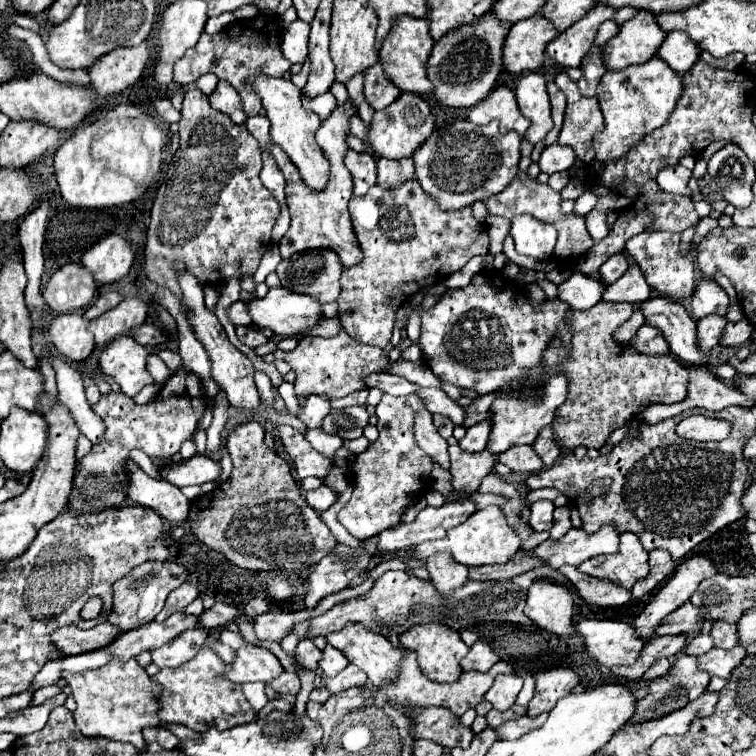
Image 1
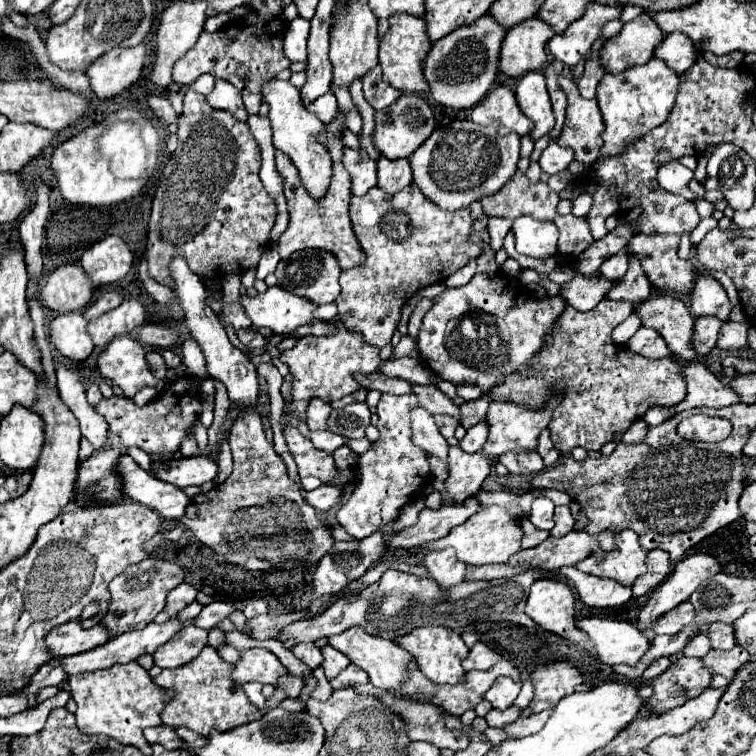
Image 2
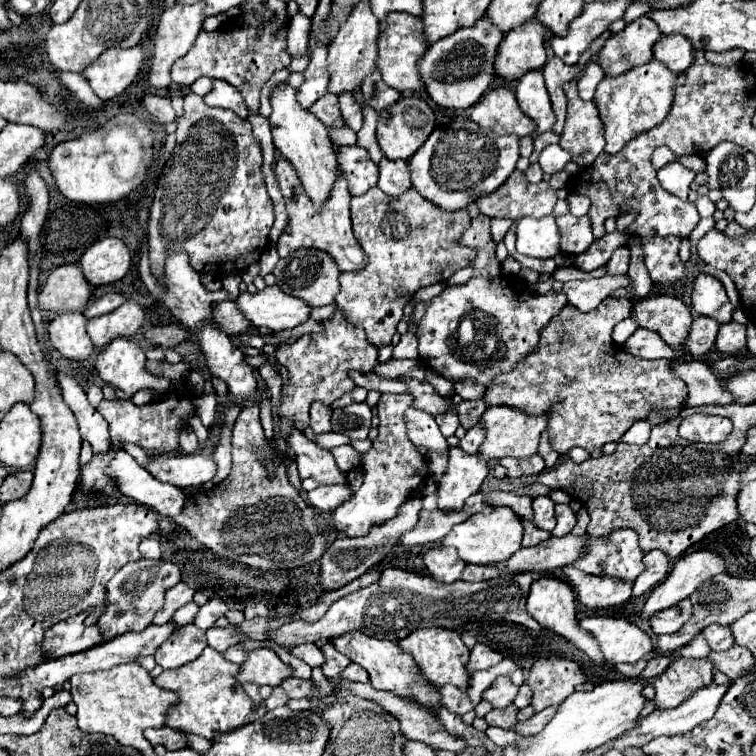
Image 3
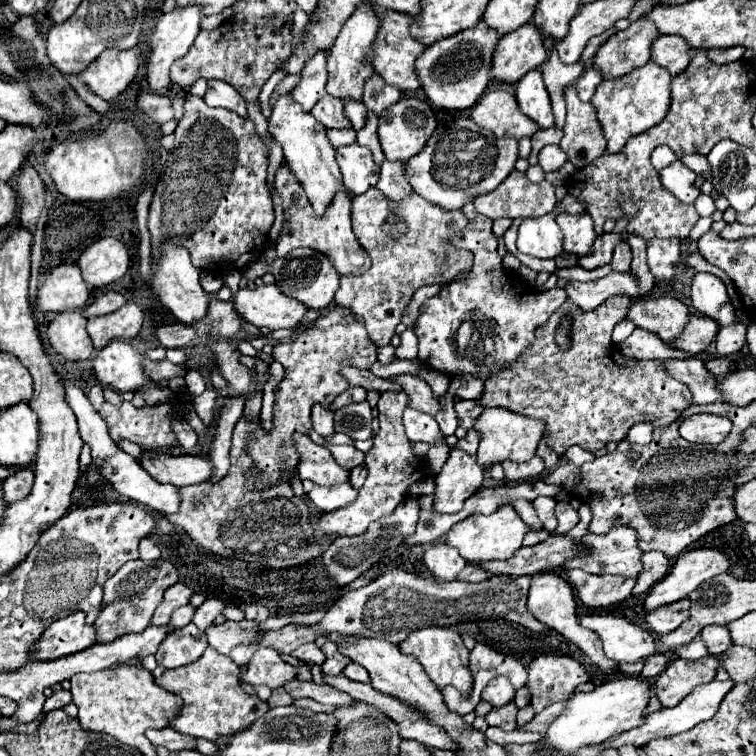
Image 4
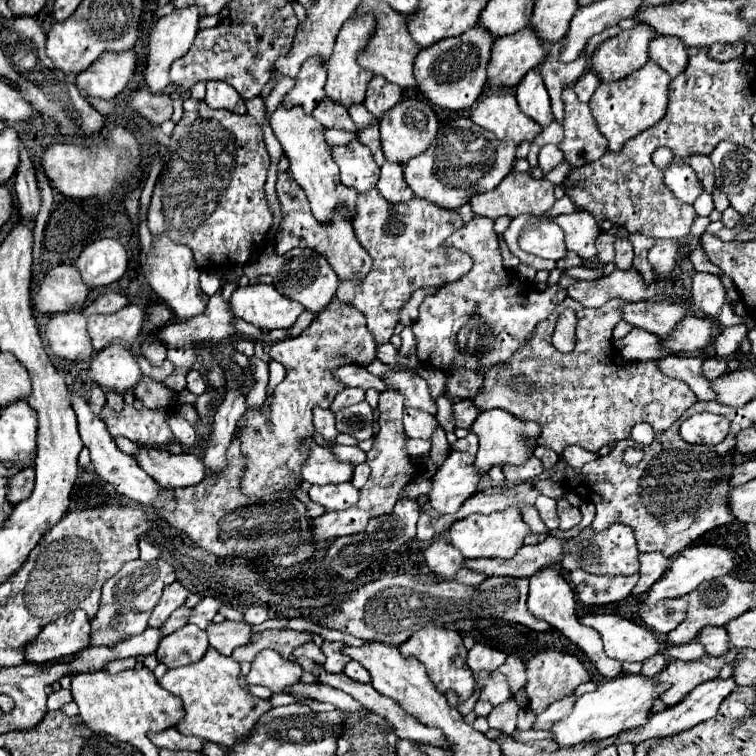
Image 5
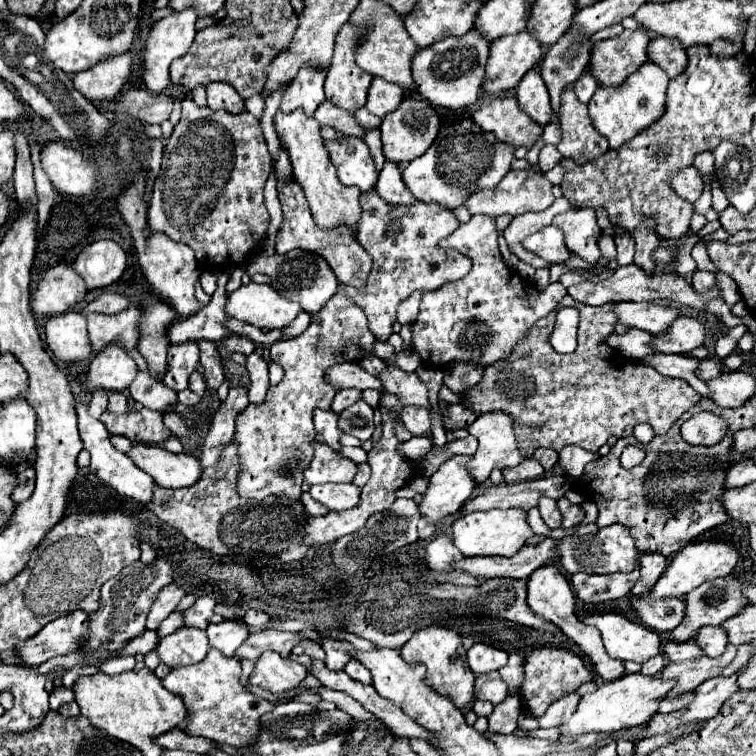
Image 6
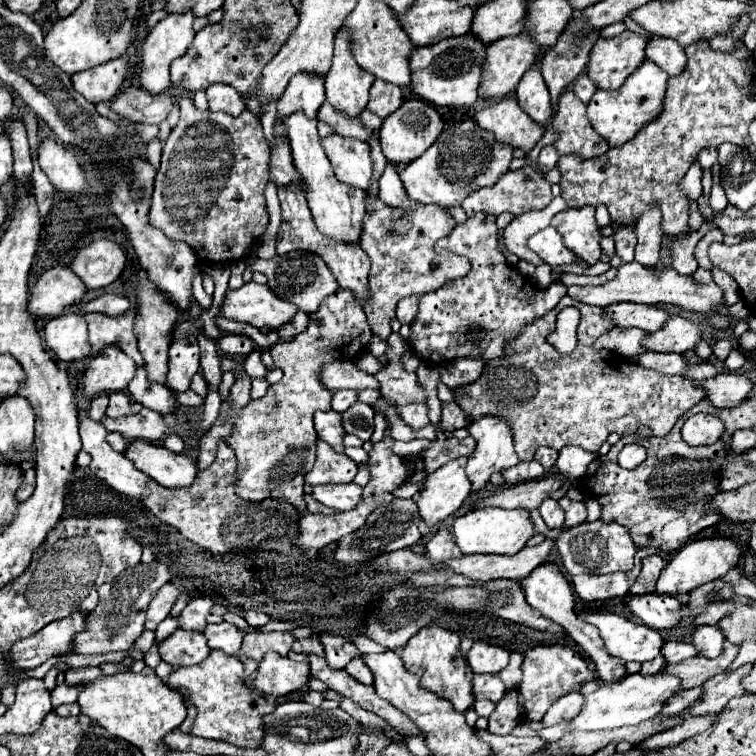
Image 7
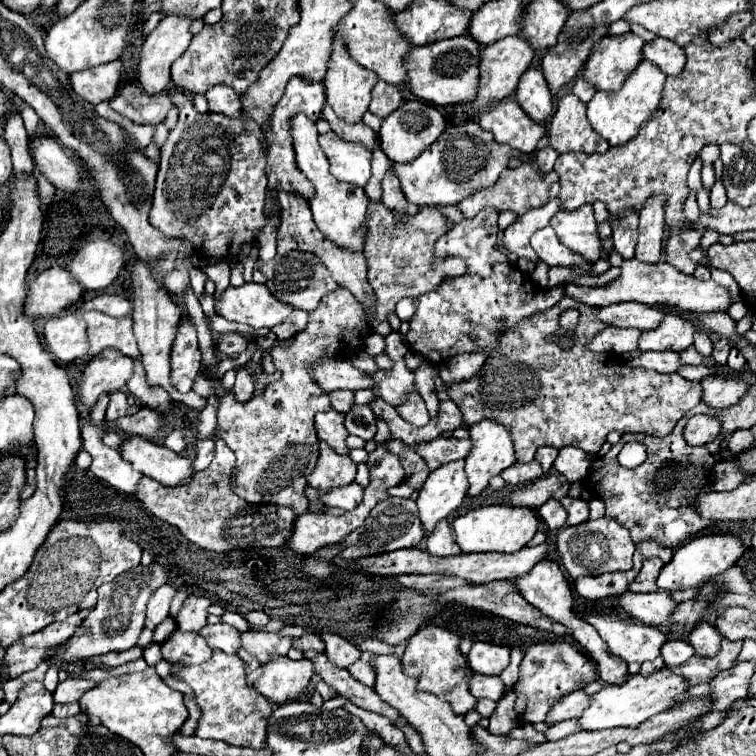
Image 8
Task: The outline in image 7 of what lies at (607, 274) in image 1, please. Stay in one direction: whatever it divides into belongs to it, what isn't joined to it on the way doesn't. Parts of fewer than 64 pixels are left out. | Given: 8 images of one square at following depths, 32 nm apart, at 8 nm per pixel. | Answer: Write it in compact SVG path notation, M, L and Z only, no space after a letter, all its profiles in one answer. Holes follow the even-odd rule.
M620 224L616 226L612 234L616 242L616 254L622 258L622 262L634 260L634 246L636 246L636 226L634 224Z

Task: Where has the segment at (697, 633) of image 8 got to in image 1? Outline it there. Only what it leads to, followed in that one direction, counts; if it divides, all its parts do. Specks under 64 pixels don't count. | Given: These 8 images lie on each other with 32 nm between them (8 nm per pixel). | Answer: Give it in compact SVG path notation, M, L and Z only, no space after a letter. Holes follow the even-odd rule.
M714 622L710 636L714 640L714 646L722 648L722 650L730 650L730 648L734 648L738 644L736 624L730 624L730 622Z

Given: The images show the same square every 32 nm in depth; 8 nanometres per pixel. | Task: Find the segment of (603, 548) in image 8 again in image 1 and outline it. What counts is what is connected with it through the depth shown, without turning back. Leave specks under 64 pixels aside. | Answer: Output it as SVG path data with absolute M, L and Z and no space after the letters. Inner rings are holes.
M624 532L624 542L616 554L588 558L578 570L596 578L612 580L622 588L632 588L636 580L648 574L648 552L642 548L636 534Z

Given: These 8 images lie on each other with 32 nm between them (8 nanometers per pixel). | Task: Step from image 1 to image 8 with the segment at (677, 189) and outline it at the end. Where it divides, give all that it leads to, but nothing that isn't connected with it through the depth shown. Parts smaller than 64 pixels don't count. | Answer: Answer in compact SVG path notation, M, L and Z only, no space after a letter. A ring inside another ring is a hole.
M698 158L698 160L692 164L690 172L688 172L688 188L700 190L700 186L702 186L702 182L700 182L700 170L702 170L702 160Z

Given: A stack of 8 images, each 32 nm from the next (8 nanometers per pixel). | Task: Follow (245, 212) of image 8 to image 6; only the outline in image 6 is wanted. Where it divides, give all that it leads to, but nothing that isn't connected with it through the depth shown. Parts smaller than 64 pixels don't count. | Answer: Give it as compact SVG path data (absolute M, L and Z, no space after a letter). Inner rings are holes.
M184 98L182 100L182 118L180 122L174 126L174 132L172 136L166 140L166 146L164 146L164 156L162 156L162 168L160 168L160 174L156 176L156 182L154 182L154 192L152 192L152 200L150 200L150 208L148 208L148 226L152 230L160 230L164 232L170 240L174 242L184 242L188 246L192 246L192 250L196 252L196 260L202 268L208 268L208 270L218 270L218 268L224 268L224 270L230 270L238 264L244 264L248 256L254 256L262 246L262 240L264 240L264 234L268 230L268 224L270 224L270 216L268 216L268 210L264 206L264 196L262 196L262 190L264 190L264 184L270 176L270 170L272 170L272 156L268 152L268 146L264 142L264 136L262 136L262 128L260 128L260 122L256 116L252 116L250 112L242 112L242 114L228 114L224 110L218 110L218 112L212 112L210 108L200 108L196 106L196 102L192 98Z

